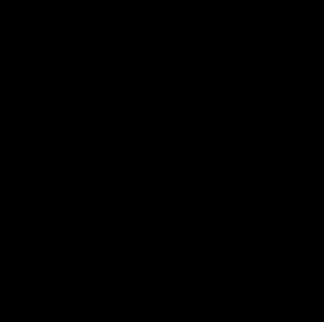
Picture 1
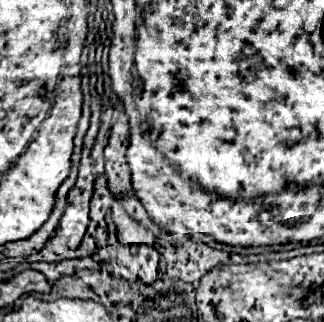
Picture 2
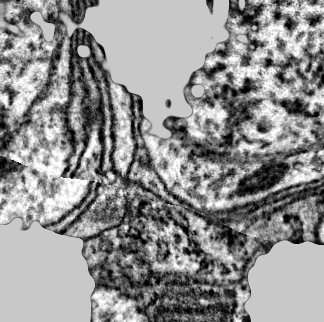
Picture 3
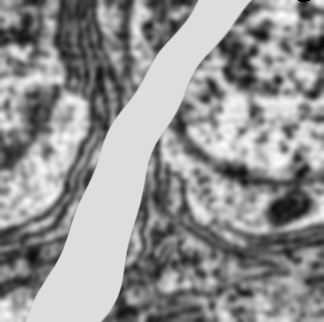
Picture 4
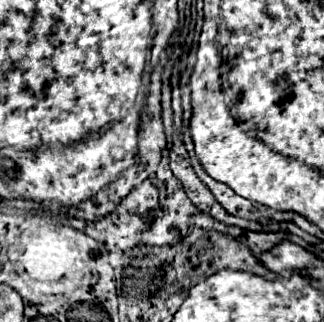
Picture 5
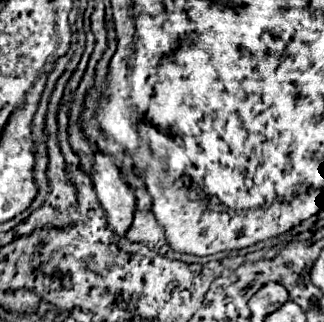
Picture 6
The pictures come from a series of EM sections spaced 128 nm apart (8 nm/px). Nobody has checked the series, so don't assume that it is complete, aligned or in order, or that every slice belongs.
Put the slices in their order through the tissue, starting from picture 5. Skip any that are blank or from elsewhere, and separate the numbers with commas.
5, 2, 4, 3, 6

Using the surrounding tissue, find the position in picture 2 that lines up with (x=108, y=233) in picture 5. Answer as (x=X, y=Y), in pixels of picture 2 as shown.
(x=200, y=252)

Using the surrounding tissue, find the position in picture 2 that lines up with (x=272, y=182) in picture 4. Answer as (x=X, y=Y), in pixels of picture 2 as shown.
(x=234, y=208)

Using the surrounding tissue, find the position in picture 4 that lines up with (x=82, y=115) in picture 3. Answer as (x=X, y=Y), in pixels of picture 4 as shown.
(x=77, y=134)

